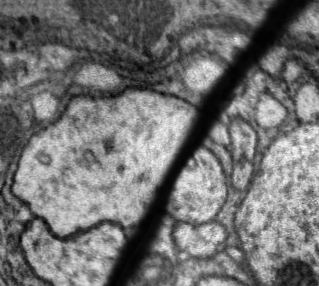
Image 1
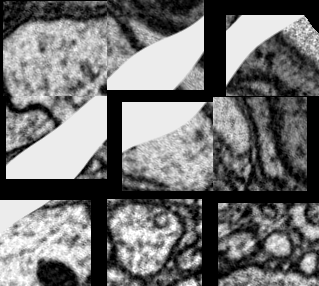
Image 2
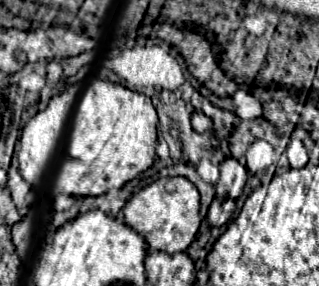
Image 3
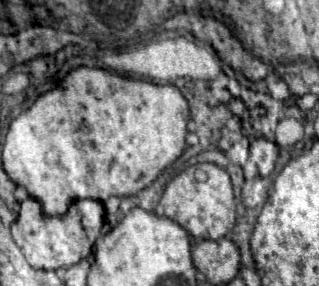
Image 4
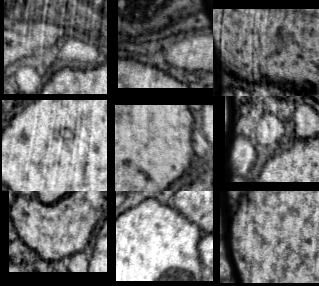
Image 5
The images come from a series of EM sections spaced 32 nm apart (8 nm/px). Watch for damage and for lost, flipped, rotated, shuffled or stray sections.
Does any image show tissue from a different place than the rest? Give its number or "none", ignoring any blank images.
none

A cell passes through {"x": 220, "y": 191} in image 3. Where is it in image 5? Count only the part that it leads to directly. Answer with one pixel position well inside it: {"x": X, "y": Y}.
{"x": 239, "y": 157}

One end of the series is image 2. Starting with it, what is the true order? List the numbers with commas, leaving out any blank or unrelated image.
2, 4, 3, 5, 1

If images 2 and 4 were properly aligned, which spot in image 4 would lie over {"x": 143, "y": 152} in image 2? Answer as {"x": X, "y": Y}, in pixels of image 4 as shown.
{"x": 124, "y": 153}

